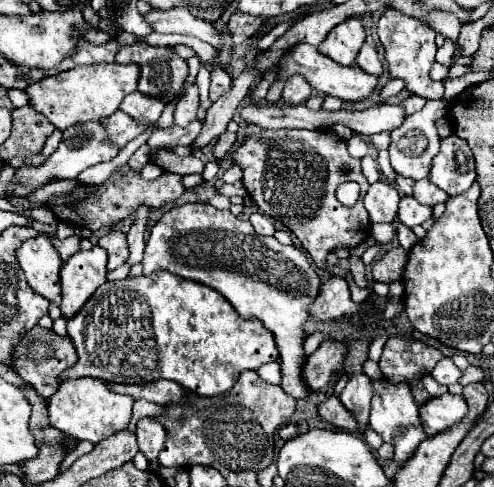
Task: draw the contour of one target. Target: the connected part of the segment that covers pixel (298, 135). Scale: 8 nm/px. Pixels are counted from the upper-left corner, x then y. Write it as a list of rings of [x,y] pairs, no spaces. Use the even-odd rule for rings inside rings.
[[[280,129],[280,131],[260,131],[258,135],[248,135],[242,145],[236,147],[232,153],[232,163],[242,169],[242,183],[254,203],[260,207],[262,213],[286,225],[302,243],[306,253],[314,259],[314,263],[324,269],[326,255],[336,247],[356,247],[370,235],[370,219],[362,205],[362,199],[368,191],[368,181],[362,175],[360,159],[350,157],[346,149],[346,141],[334,133],[326,133],[326,129],[306,131],[306,129]],[[340,163],[350,163],[350,173],[340,173]],[[344,181],[356,181],[360,185],[360,195],[354,207],[344,207],[336,199],[336,187]]]

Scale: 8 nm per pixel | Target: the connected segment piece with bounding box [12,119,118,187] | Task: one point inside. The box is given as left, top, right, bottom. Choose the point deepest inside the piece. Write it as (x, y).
(85, 144)

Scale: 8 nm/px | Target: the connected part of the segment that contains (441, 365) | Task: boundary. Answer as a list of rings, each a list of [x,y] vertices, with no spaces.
[[[444,357],[436,363],[434,371],[432,371],[432,377],[440,383],[440,385],[450,385],[450,383],[456,383],[460,379],[462,371],[452,363],[452,359]]]

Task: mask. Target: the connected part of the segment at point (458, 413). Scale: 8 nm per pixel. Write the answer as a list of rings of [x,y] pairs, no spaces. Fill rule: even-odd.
[[[452,393],[432,397],[420,407],[422,427],[424,427],[428,437],[432,437],[432,435],[452,427],[454,423],[462,421],[462,417],[466,413],[468,413],[468,405],[466,405],[464,397],[452,395]]]

